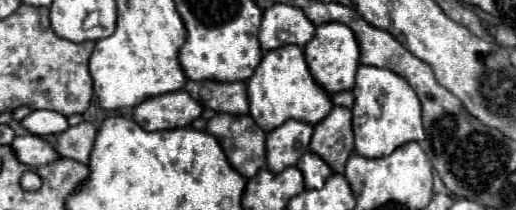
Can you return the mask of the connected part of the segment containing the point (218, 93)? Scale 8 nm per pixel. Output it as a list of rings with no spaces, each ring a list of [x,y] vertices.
[[[188,80],[184,90],[196,98],[206,108],[212,108],[216,112],[228,112],[228,114],[248,114],[248,92],[246,82],[194,82]]]

